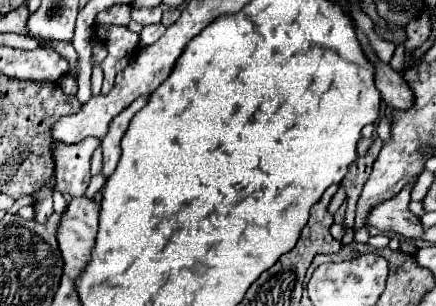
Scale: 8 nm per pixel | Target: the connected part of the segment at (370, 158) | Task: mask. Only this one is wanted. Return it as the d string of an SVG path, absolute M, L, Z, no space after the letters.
M374 139L374 143L368 149L368 153L364 157L358 157L350 165L350 171L346 173L346 179L342 181L342 185L346 187L347 209L344 221L346 231L350 231L352 225L354 225L358 197L360 197L360 191L362 191L362 187L364 187L370 171L372 171L372 163L380 153L380 145L382 145L382 139Z

